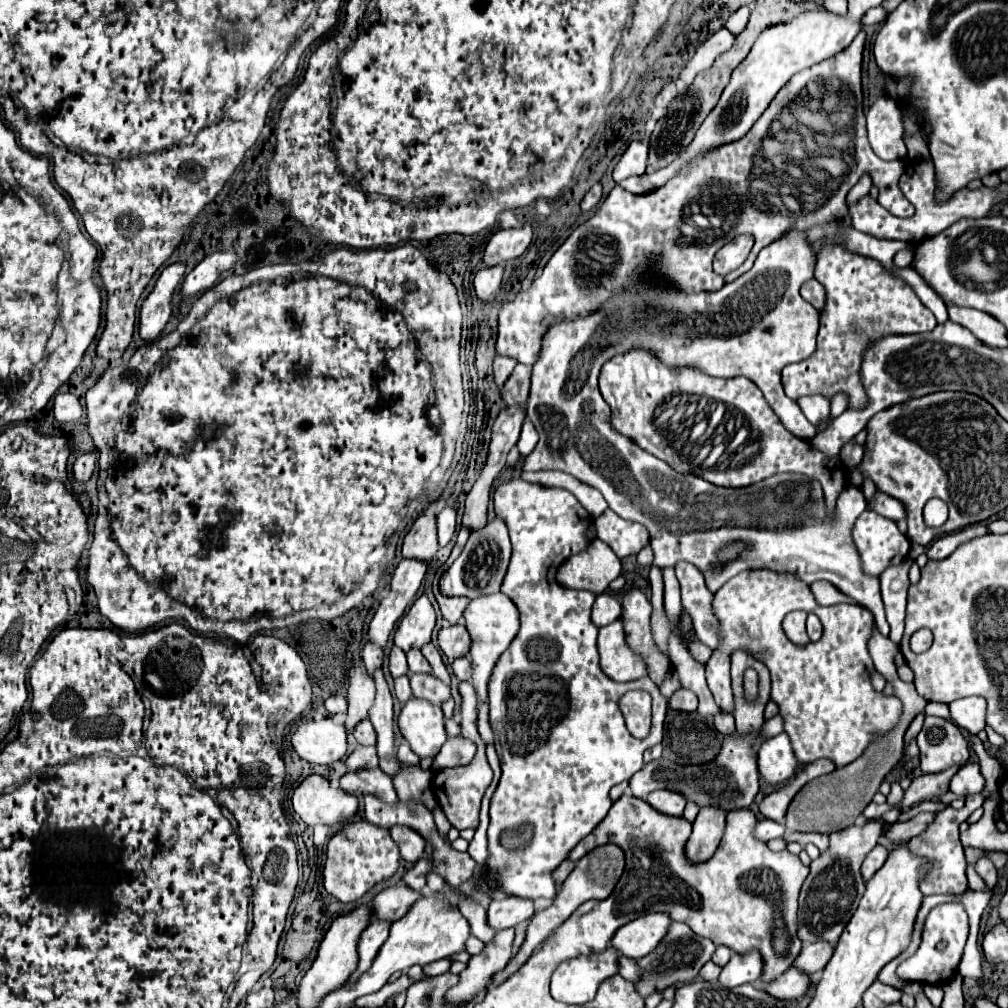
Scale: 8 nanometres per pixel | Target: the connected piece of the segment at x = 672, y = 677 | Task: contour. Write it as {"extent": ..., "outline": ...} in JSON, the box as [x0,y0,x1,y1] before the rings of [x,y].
{"extent":[660,665,682,699],"outline":[[[670,665],[670,669],[668,669],[668,673],[666,673],[666,677],[664,677],[664,681],[662,681],[662,685],[660,685],[660,691],[662,691],[662,695],[666,697],[666,699],[670,699],[678,689],[680,689],[682,685],[680,685],[680,679],[678,679],[678,673],[674,671],[674,667]]]}

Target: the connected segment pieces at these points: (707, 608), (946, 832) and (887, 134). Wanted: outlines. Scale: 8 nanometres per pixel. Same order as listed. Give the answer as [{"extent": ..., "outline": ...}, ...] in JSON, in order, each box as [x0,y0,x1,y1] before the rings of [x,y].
[{"extent":[676,563,718,649],"outline":[[[680,563],[676,565],[676,577],[680,581],[682,605],[694,621],[698,639],[714,649],[718,645],[716,617],[712,617],[712,593],[706,589],[702,573],[690,563]]]},{"extent":[908,807,968,895],"outline":[[[946,807],[944,811],[940,811],[936,815],[936,821],[932,825],[928,825],[928,829],[924,833],[920,833],[918,837],[912,837],[908,841],[908,847],[914,853],[920,853],[928,859],[934,859],[934,865],[930,869],[930,873],[920,881],[920,891],[924,895],[960,895],[964,893],[964,889],[968,887],[968,879],[966,879],[966,859],[964,859],[964,849],[960,845],[960,837],[958,837],[958,825],[962,823],[964,813]]]},{"extent":[868,97,904,159],"outline":[[[880,97],[868,111],[868,140],[874,153],[880,159],[904,159],[904,127],[900,111],[894,99]]]}]

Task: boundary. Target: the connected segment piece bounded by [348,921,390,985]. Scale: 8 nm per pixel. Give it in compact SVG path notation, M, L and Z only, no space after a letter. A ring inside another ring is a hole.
M374 921L372 925L368 925L362 931L360 941L358 941L358 967L350 975L348 985L354 985L360 979L360 975L372 967L372 961L378 955L378 949L382 947L382 943L388 937L388 929L390 929L390 925L386 921Z

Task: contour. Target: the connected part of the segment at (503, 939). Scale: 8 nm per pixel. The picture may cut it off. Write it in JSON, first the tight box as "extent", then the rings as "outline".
{"extent":[448,929,514,1003],"outline":[[[504,929],[486,943],[482,953],[472,955],[466,963],[466,969],[460,973],[460,983],[448,991],[448,1003],[470,1003],[476,995],[484,993],[490,985],[492,973],[504,969],[512,957],[514,929]]]}

